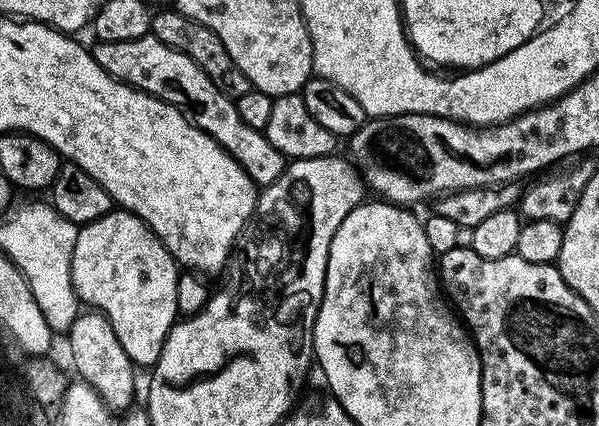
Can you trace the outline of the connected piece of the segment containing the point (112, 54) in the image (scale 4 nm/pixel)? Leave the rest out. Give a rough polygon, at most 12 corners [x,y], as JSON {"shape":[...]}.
{"shape":[[155,36],[98,42],[109,76],[166,100],[253,178],[288,158],[240,118],[180,50]]}

